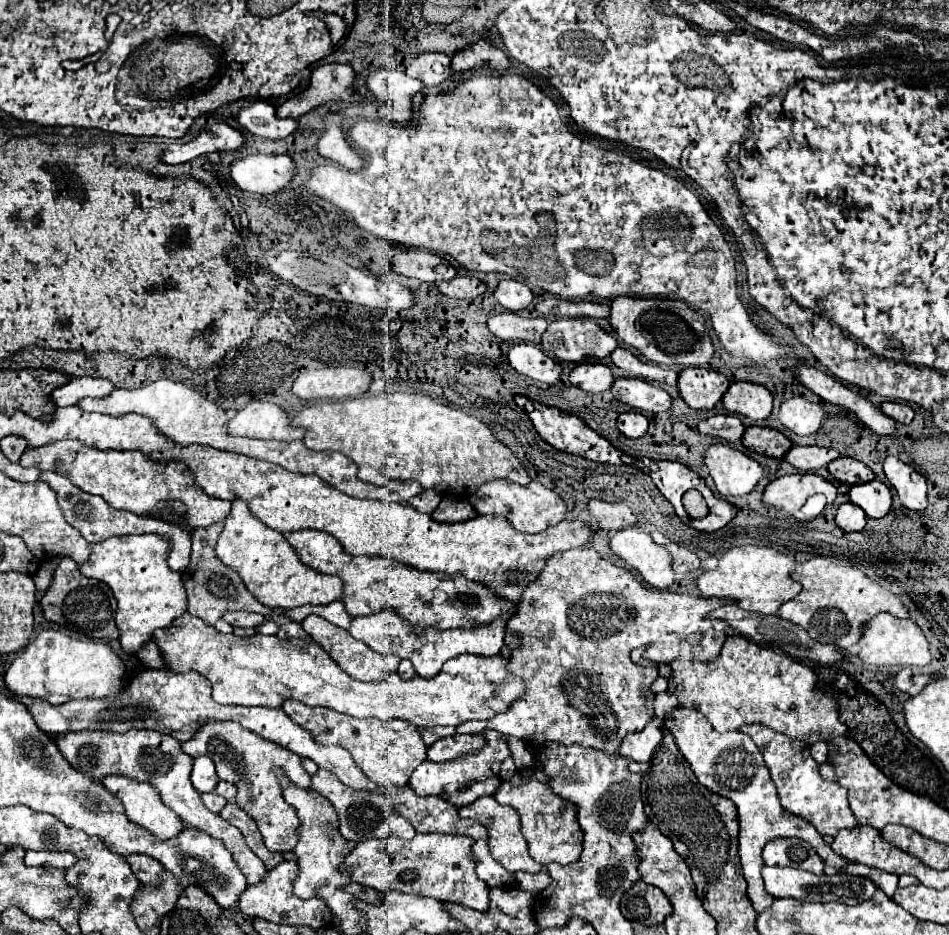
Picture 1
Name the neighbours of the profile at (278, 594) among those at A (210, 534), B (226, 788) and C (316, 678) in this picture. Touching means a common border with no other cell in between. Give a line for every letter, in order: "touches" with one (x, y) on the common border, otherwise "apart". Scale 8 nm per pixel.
A: touches (239, 575)
B: apart
C: apart

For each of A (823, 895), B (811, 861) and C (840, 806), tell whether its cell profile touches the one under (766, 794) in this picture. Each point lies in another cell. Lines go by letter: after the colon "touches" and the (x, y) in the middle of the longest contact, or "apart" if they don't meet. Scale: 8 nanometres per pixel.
A: touches (764, 884)
B: touches (797, 838)
C: touches (775, 785)

